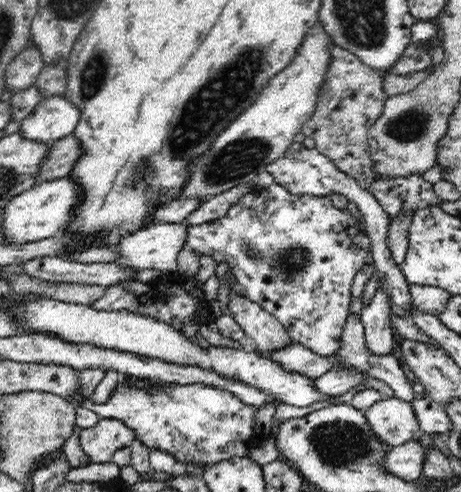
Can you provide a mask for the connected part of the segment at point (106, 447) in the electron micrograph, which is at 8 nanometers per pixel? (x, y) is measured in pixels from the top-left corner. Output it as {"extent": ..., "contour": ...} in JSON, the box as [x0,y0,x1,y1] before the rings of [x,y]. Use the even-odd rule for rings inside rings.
{"extent":[78,419,135,464],"contour":[[[99,419],[94,428],[80,430],[78,442],[88,456],[89,464],[109,462],[116,450],[128,448],[135,441],[135,432],[122,421]]]}

